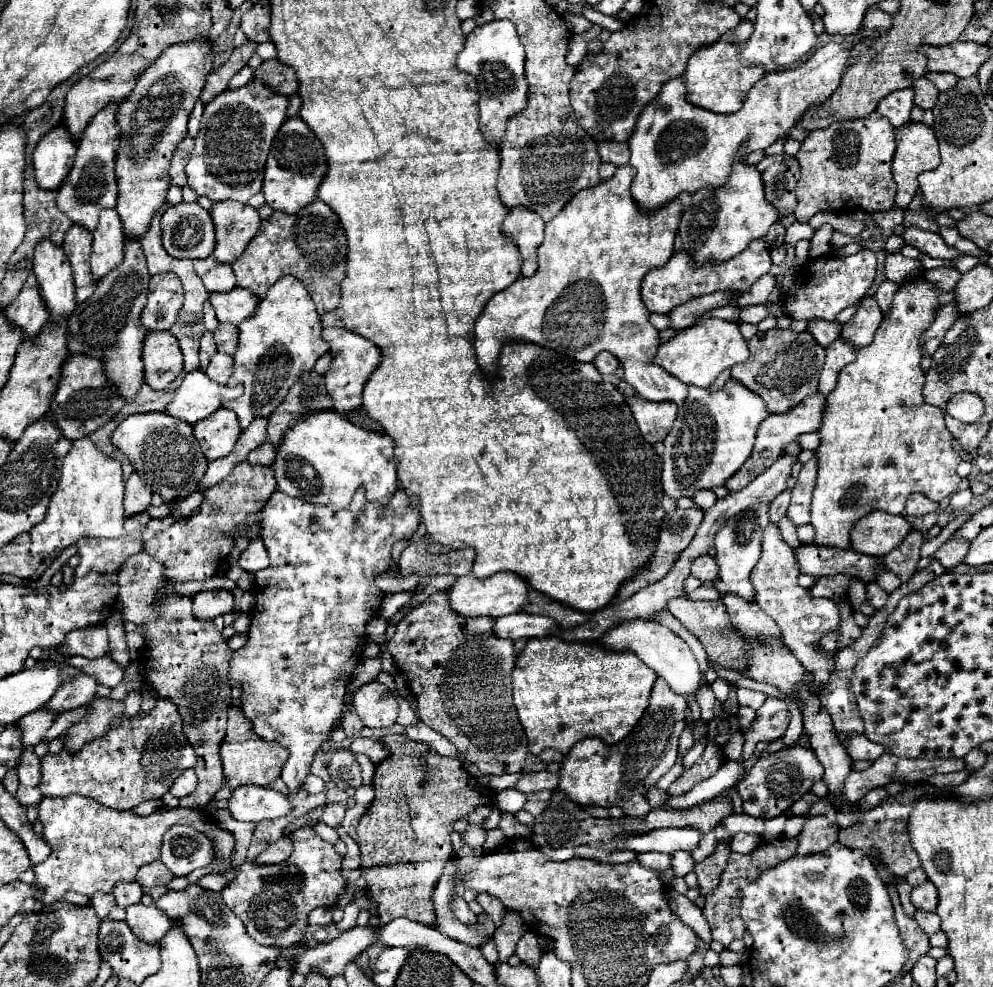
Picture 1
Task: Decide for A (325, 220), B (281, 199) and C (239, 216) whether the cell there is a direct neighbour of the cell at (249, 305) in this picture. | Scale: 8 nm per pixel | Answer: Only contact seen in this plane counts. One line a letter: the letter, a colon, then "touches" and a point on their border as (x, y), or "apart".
A: touches (250, 290)
B: apart
C: apart

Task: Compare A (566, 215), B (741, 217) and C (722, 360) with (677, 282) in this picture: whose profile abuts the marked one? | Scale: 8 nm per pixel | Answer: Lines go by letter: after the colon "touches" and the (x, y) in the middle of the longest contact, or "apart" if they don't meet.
A: touches (643, 277)
B: touches (718, 260)
C: apart

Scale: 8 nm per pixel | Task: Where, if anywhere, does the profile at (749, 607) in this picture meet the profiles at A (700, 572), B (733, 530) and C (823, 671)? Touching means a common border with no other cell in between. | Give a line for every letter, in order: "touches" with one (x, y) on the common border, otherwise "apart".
A: apart
B: touches (738, 595)
C: touches (770, 617)

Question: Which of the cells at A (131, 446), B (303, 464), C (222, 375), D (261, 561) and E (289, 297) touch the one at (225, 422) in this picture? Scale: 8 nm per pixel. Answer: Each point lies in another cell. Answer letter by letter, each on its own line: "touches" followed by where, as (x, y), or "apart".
A: touches (199, 444)
B: apart
C: apart
D: apart
E: touches (235, 414)

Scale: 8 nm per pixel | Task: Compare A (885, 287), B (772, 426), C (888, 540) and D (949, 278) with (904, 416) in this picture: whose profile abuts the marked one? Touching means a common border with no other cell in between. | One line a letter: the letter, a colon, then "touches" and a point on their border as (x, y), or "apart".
A: touches (892, 299)
B: touches (822, 413)
C: touches (865, 515)
D: touches (931, 280)

